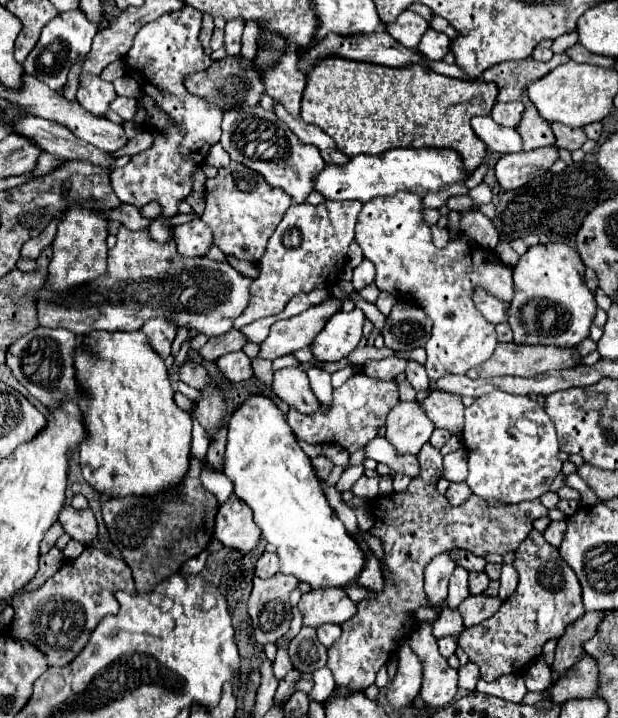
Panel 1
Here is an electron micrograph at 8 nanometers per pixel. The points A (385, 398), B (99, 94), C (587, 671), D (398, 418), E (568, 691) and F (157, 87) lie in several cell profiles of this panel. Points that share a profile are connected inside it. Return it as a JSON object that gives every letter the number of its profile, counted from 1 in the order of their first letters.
{"A":1,"B":2,"C":3,"D":4,"E":3,"F":5}

